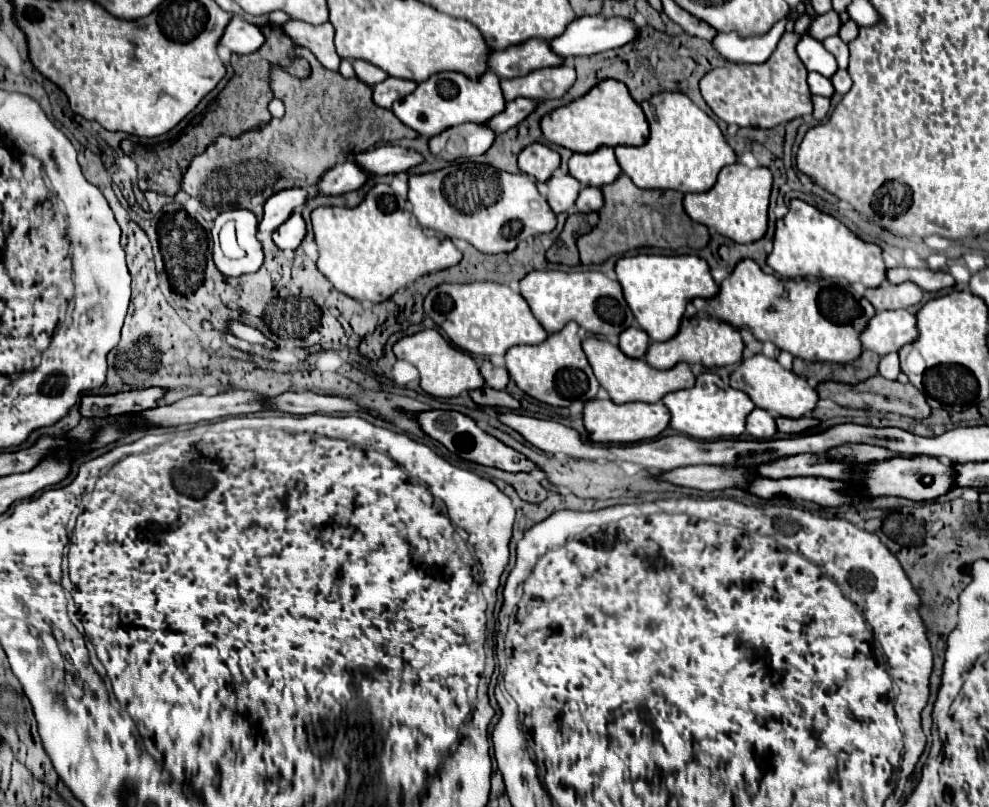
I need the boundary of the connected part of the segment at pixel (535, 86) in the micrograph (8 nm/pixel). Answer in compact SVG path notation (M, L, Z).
M571 63L563 65L563 69L539 69L529 75L515 79L500 78L501 91L505 101L513 101L517 97L529 99L559 99L571 89L575 83L575 67Z

